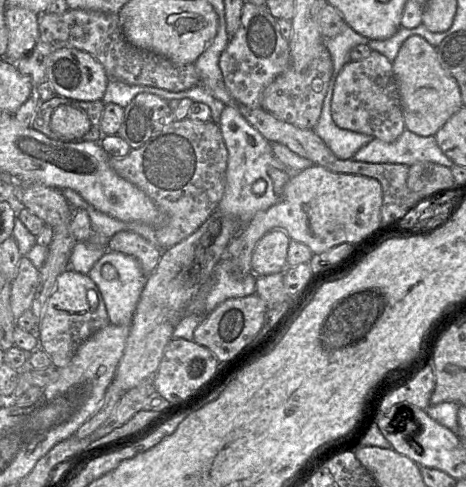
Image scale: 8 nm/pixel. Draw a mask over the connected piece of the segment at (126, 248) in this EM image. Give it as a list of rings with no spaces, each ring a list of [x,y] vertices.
[[[121,231],[115,234],[110,238],[107,250],[133,256],[146,276],[154,271],[162,255],[162,250],[158,246],[131,231]]]

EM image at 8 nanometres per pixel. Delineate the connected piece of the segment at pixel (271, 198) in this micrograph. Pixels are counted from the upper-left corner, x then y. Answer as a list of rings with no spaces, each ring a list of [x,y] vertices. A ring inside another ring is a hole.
[[[227,105],[224,107],[218,126],[227,148],[228,160],[225,190],[218,203],[216,213],[232,218],[243,226],[259,212],[267,210],[279,201],[284,187],[293,173],[276,159],[271,143],[235,107]],[[257,180],[266,182],[266,190],[263,194],[253,192],[252,187]]]

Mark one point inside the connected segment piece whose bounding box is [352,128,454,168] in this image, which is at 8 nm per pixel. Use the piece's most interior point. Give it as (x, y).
(409, 148)

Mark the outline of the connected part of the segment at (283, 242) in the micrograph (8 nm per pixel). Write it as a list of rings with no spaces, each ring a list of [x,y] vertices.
[[[281,229],[266,233],[253,250],[251,264],[255,275],[284,273],[287,268],[288,234]]]

